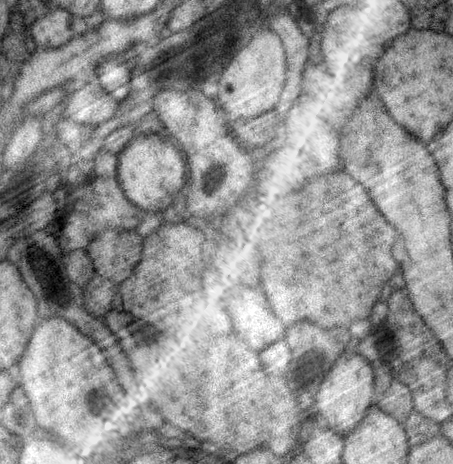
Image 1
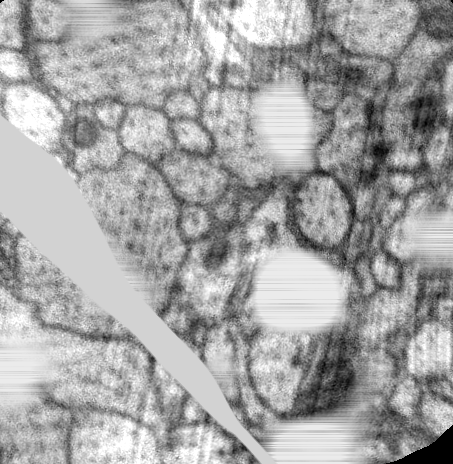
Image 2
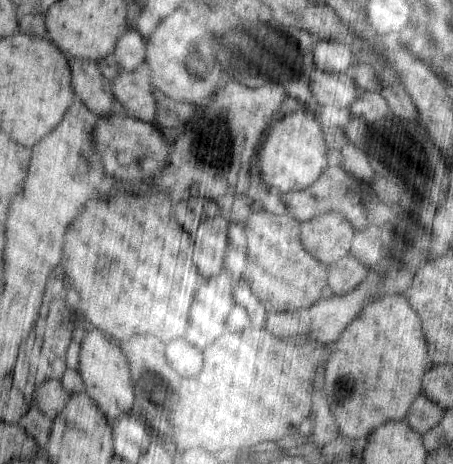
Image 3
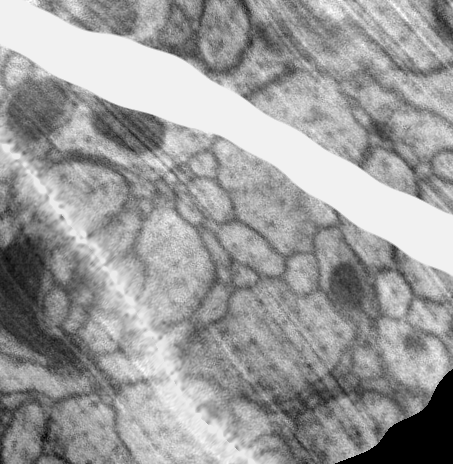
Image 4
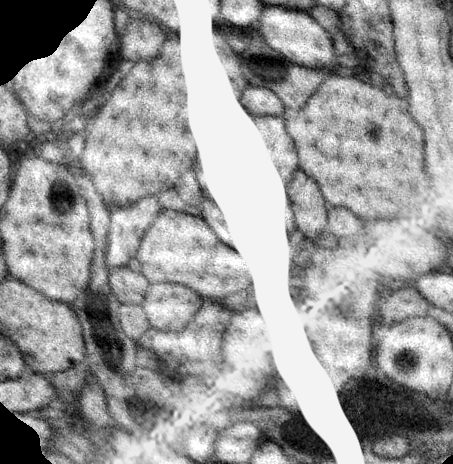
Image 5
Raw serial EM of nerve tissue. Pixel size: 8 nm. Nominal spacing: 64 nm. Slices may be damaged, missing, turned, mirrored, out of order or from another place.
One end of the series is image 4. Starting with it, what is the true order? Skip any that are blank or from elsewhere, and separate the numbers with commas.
4, 3, 5, 1, 2

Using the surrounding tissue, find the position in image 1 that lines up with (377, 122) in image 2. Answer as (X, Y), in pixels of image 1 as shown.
(50, 219)

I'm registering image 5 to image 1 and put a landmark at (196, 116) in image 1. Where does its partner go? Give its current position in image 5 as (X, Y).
(342, 359)

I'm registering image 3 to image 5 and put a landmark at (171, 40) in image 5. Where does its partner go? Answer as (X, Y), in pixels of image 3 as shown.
(176, 453)

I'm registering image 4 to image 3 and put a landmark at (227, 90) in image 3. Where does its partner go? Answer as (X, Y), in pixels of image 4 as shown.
(88, 111)

